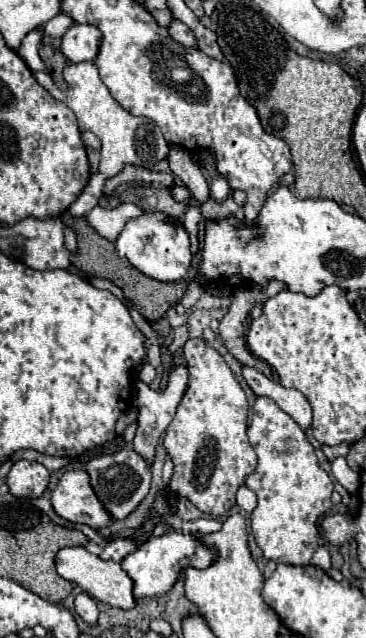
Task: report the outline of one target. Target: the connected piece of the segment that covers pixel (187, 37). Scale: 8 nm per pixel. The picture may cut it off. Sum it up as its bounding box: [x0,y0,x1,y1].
[168,21,198,47]

